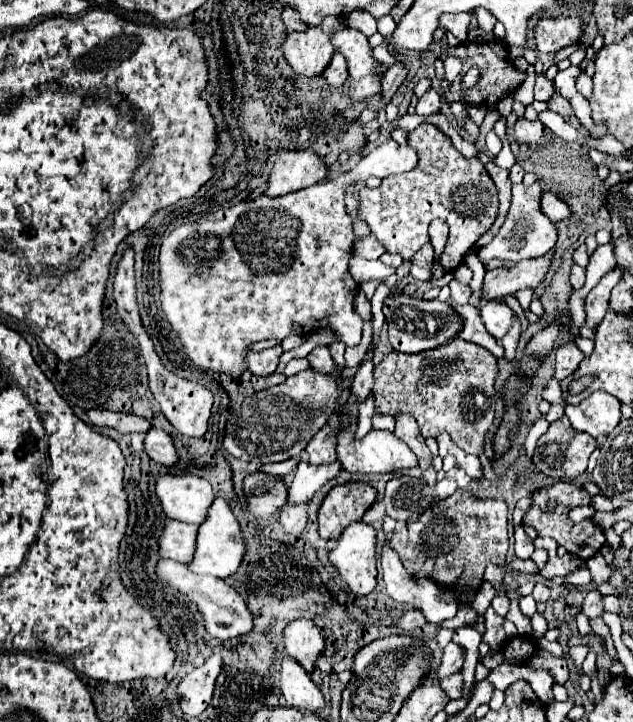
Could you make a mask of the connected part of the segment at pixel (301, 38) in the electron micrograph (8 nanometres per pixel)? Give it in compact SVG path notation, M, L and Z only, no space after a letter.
M327 17L323 23L309 27L303 33L289 33L283 45L283 53L293 71L307 77L321 75L335 53L331 35L343 27L347 27L343 19L339 25L339 17Z

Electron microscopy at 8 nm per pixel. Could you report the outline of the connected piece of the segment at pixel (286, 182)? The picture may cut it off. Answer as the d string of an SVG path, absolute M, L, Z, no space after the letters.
M313 149L283 153L271 171L269 187L265 193L277 197L305 189L317 181L323 181L327 177L327 171L329 165L319 159Z

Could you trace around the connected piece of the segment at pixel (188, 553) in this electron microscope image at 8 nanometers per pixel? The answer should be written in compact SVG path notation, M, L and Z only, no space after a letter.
M171 521L165 525L163 537L159 539L159 555L179 563L191 563L197 543L197 525Z

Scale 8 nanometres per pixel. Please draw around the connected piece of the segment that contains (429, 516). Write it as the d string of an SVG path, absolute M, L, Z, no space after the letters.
M465 491L435 503L415 523L399 527L389 545L401 557L411 575L429 577L451 591L459 587L479 589L487 563L505 565L507 541L507 503L503 499L479 499Z

